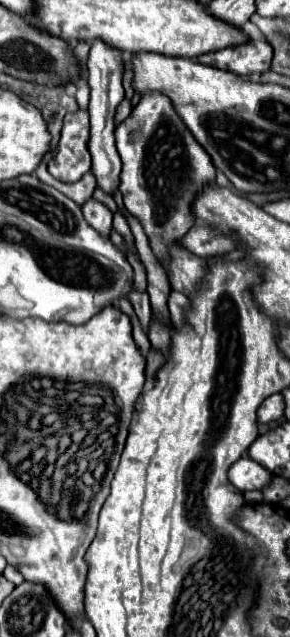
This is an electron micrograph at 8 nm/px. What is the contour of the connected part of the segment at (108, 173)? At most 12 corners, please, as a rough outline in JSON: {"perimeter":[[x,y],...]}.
{"perimeter":[[101,41],[89,51],[93,175],[113,195],[121,157],[115,111],[125,99],[123,55]]}

